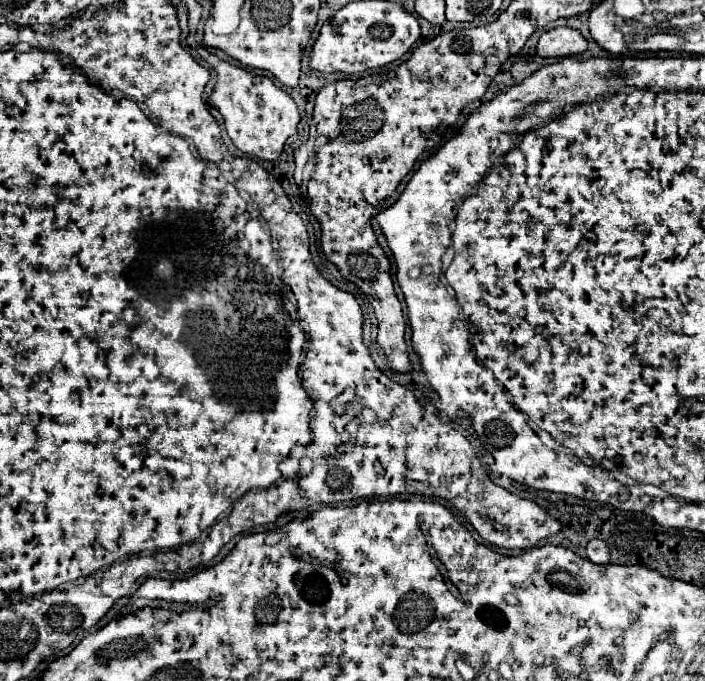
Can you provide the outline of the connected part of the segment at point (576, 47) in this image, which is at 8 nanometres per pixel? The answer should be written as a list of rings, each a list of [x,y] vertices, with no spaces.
[[[554,27],[540,35],[536,51],[540,57],[572,57],[584,53],[588,41],[578,29]]]

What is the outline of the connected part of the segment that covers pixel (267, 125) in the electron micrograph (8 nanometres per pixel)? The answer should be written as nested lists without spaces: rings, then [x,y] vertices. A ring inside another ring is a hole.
[[[188,37],[188,45],[198,51],[198,55],[216,71],[218,83],[216,89],[210,95],[210,105],[216,107],[224,117],[226,133],[230,135],[234,147],[246,155],[258,157],[262,161],[276,161],[282,153],[282,147],[288,137],[296,135],[296,125],[300,121],[298,107],[294,99],[278,89],[272,79],[254,75],[252,71],[246,71],[242,67],[236,67],[232,63],[226,63],[218,59],[216,55],[208,53],[204,47],[198,45],[196,39]]]

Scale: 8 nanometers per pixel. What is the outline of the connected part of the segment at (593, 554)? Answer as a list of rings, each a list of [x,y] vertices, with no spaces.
[[[592,539],[590,543],[588,543],[588,559],[592,561],[592,563],[610,563],[610,551],[608,551],[608,545],[602,541],[602,539]]]

